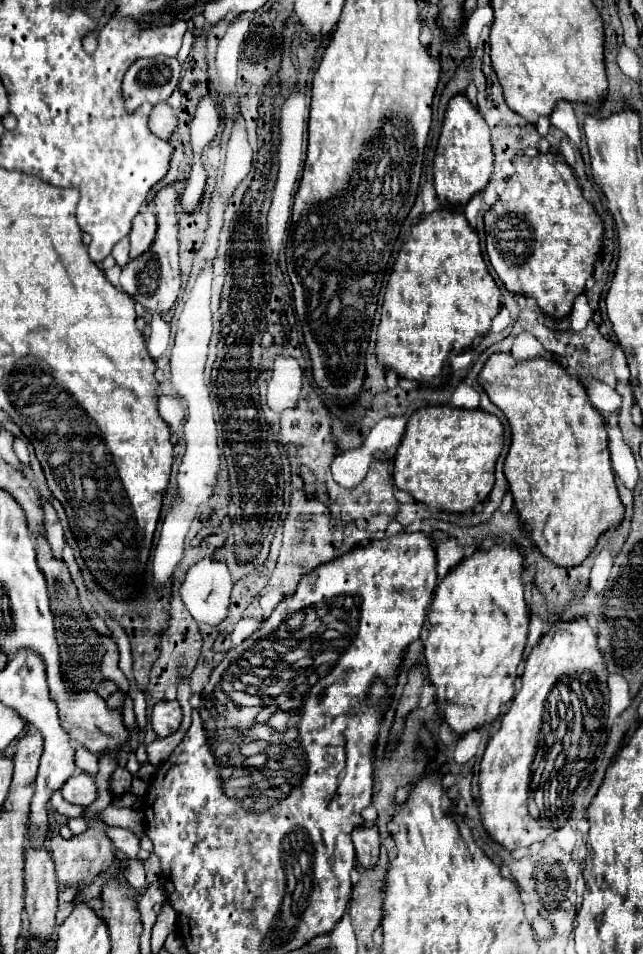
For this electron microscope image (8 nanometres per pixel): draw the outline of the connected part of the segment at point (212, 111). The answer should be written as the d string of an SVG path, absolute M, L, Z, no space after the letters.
M204 99L196 113L194 113L194 119L190 123L190 145L194 149L196 155L200 155L202 147L214 139L216 131L218 131L218 125L220 125L220 119L222 119L222 113L218 109L218 105L212 101L212 99Z

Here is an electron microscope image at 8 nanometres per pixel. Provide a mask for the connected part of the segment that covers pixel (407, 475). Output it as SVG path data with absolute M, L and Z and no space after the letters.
M440 405L422 407L408 417L404 437L394 455L394 483L398 489L410 493L416 501L424 501L428 507L448 509L448 511L470 511L476 503L484 501L494 485L494 465L502 451L504 427L496 415L482 409L468 411Z

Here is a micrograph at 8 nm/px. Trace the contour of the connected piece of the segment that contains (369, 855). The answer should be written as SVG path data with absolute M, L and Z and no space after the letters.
M360 825L356 831L352 831L352 841L356 849L356 861L362 867L372 867L378 859L378 849L380 849L380 837L376 825Z

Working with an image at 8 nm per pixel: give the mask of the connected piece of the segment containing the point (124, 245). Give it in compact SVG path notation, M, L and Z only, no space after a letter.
M124 237L124 239L120 239L120 243L116 243L116 247L112 249L112 257L116 259L116 263L118 263L118 267L122 267L122 265L126 265L128 263L128 237Z

